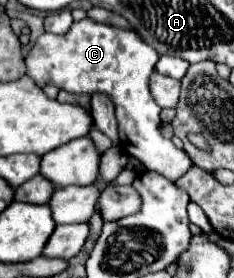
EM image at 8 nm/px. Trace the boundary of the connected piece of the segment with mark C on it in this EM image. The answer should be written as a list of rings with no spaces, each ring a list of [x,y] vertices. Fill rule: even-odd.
[[[84,18],[74,22],[66,36],[44,32],[30,48],[26,68],[28,76],[34,78],[38,86],[52,82],[56,88],[68,92],[106,92],[116,104],[118,136],[124,152],[138,158],[148,170],[154,170],[168,180],[178,180],[188,172],[188,168],[192,168],[192,160],[188,154],[178,150],[172,140],[166,140],[160,134],[160,106],[154,102],[148,88],[158,58],[160,56],[144,44],[136,32]]]

